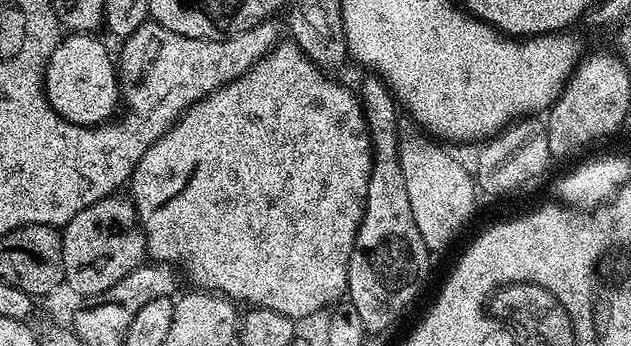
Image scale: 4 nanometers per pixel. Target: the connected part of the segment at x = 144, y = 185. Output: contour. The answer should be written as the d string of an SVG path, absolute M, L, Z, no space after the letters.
M279 41L251 71L237 77L197 101L148 149L129 180L129 198L135 204L135 217L147 239L147 255L154 262L174 265L195 289L218 292L236 304L251 303L252 308L273 309L296 321L307 319L319 310L330 308L348 294L349 257L355 252L355 235L363 220L363 196L371 176L371 134L363 116L359 96L343 83L338 83L318 67L293 41Z

